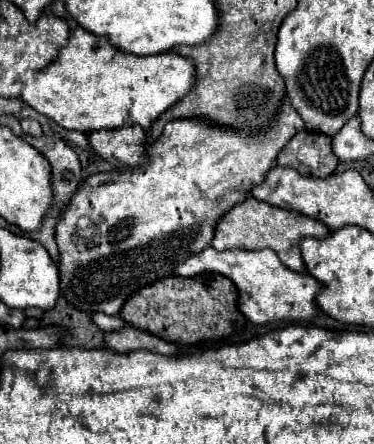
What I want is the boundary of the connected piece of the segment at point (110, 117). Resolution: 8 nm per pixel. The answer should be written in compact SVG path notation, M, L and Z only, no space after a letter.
M82 27L72 29L68 43L60 47L58 59L40 71L32 71L26 79L20 99L30 105L34 111L54 119L64 129L76 129L82 133L96 129L118 129L122 125L140 125L144 131L150 129L150 123L172 107L178 99L190 93L196 79L196 69L192 59L184 59L176 53L168 55L146 55L138 57L132 53L122 53L108 43L106 37L98 37Z

